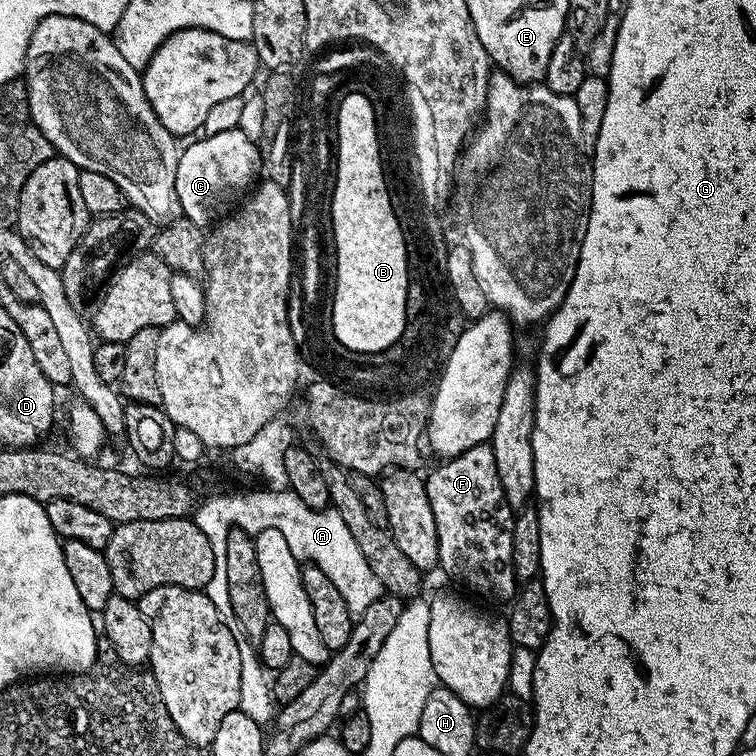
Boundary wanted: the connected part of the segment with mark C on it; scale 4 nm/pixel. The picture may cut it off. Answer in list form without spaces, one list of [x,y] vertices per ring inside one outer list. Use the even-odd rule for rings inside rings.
[[[240,127],[196,139],[191,141],[193,144],[188,149],[185,147],[181,151],[174,186],[178,190],[183,219],[208,226],[213,223],[212,216],[221,215],[220,207],[223,204],[230,203],[243,188],[253,187],[257,179],[256,172],[258,176],[261,171],[262,161],[257,141],[248,138]]]

